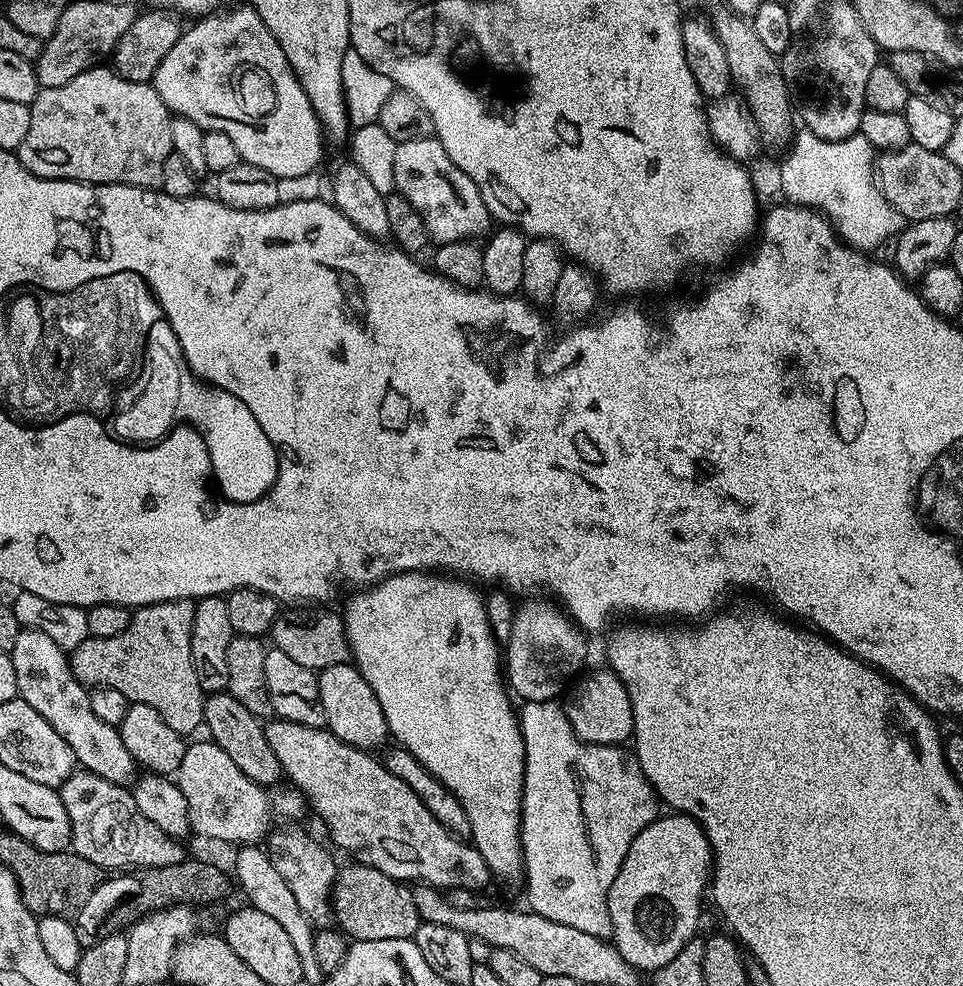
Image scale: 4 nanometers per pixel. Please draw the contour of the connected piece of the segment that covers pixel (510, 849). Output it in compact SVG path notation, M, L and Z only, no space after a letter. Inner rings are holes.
M435 571L399 572L352 594L356 596L349 598L342 619L352 660L362 678L370 682L370 690L386 714L391 739L414 754L462 802L462 810L470 818L470 840L478 854L493 877L512 880L524 876L524 852L520 849L524 743L502 671L502 648L488 621L485 597L475 587L479 588L467 579Z

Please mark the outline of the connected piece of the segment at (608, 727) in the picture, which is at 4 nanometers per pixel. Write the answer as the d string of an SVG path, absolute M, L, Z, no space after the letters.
M602 668L602 670L596 670L583 676L581 675L571 685L565 695L565 698L567 698L566 702L564 701L564 709L571 728L585 744L613 746L622 744L622 741L632 736L633 730L633 707L630 706L629 694L627 694L626 688L622 686L621 680L608 668Z

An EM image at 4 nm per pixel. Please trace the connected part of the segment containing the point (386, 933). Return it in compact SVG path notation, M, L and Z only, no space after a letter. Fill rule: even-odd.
M352 862L349 865L349 868L339 869L336 883L332 886L332 910L335 923L340 923L337 924L339 931L353 941L382 942L413 939L422 923L413 889L407 883L391 880L386 874L382 874L382 870L374 870L359 862Z

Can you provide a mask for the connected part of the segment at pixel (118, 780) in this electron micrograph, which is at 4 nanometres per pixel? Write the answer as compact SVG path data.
M21 628L12 651L14 675L18 677L19 699L26 701L62 738L74 754L77 765L85 772L93 772L115 784L131 785L138 776L136 759L126 750L119 727L102 722L94 710L90 710L89 689L72 673L70 656L42 630Z

